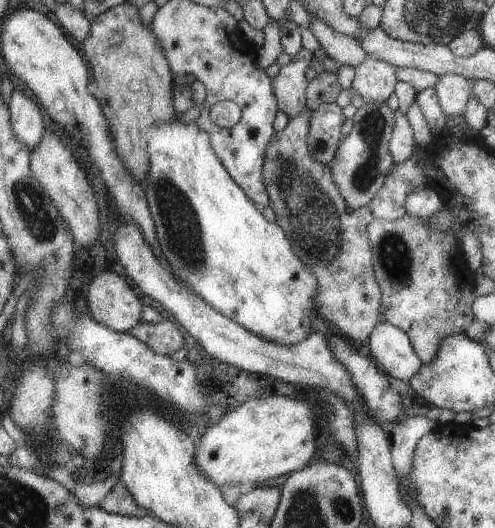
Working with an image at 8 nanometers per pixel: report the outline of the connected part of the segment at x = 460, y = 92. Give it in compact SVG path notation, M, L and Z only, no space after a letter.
M455 73L438 76L434 90L440 110L445 117L453 117L462 113L469 99L470 84L470 80Z

